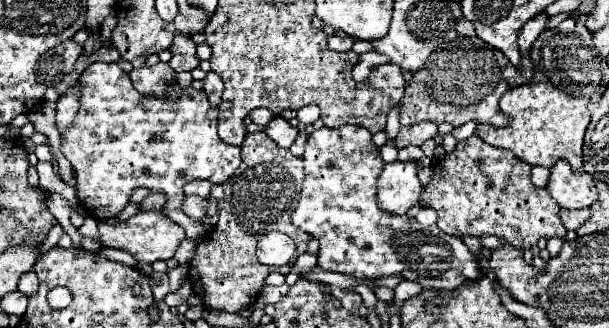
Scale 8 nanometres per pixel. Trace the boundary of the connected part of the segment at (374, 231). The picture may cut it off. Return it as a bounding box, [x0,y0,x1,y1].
[291,125,481,289]

